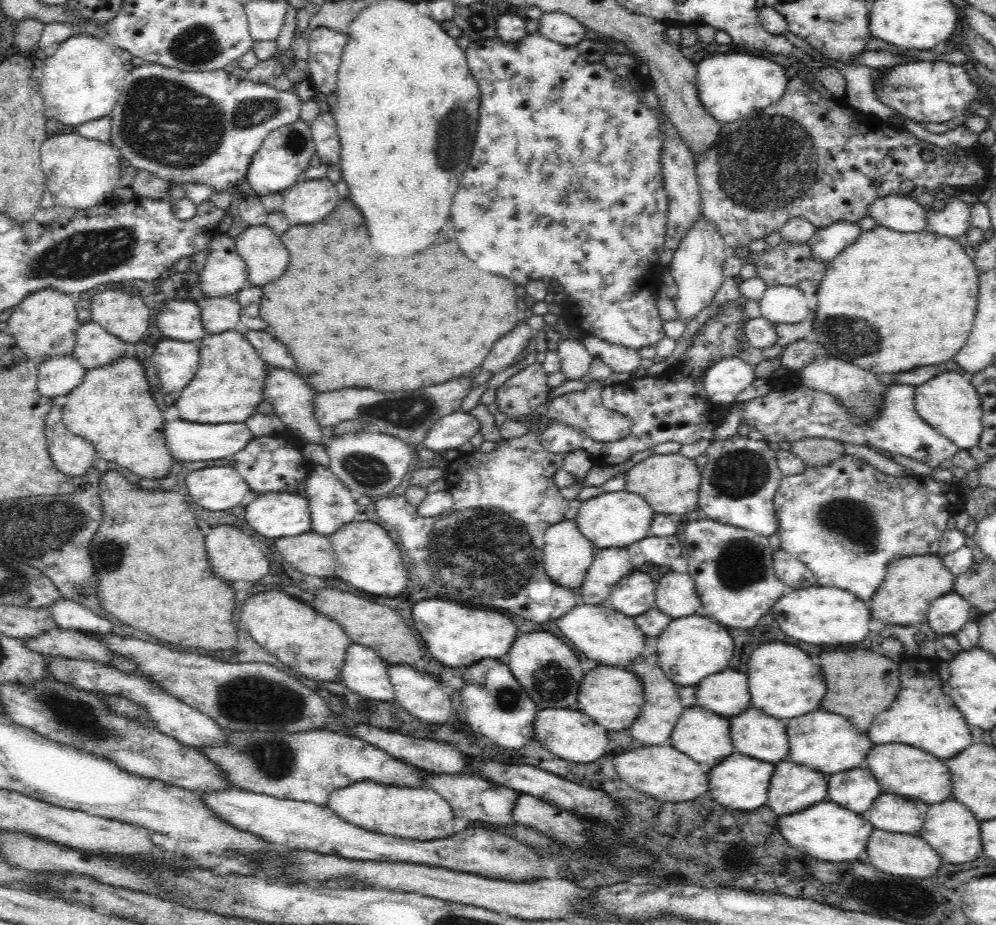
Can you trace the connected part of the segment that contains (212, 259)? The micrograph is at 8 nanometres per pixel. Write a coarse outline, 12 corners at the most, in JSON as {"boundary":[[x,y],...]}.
{"boundary":[[217,233],[198,272],[205,299],[248,286],[234,238]]}

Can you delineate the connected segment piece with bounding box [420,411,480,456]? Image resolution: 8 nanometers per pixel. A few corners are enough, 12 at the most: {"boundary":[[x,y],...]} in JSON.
{"boundary":[[469,412],[432,424],[420,448],[434,452],[468,442],[480,423]]}

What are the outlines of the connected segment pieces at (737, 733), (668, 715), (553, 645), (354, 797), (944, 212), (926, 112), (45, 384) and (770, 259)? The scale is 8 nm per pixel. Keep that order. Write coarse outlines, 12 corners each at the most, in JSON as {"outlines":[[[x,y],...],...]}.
{"outlines":[[[756,708],[730,720],[736,750],[787,758],[787,724]],[[655,652],[624,669],[640,679],[642,710],[630,727],[663,744],[685,709]],[[550,632],[518,636],[505,660],[536,710],[578,709],[584,671]],[[360,780],[326,806],[384,836],[455,833],[449,802],[426,787]],[[952,193],[926,209],[930,233],[956,239],[968,231],[970,205]],[[961,65],[887,69],[876,99],[919,123],[948,122],[980,98]],[[73,355],[39,363],[37,391],[68,394],[86,369]],[[783,240],[754,263],[766,286],[810,299],[826,272],[807,242]]]}

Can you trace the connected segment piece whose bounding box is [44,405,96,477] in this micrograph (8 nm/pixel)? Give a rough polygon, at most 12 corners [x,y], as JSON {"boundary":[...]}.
{"boundary":[[62,406],[48,410],[44,432],[62,474],[88,472],[95,448],[66,428]]}

